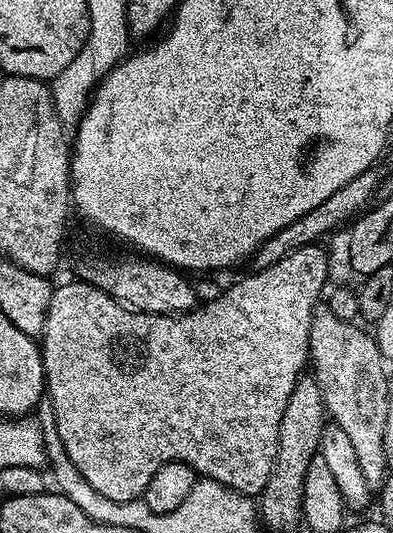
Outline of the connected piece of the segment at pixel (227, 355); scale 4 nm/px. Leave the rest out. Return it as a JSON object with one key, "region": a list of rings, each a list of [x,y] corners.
{"region":[[[318,242],[300,246],[300,250],[292,250],[292,254],[280,258],[280,262],[251,271],[251,276],[236,281],[227,292],[220,293],[215,300],[210,300],[207,304],[199,303],[191,312],[181,312],[179,316],[157,316],[151,312],[137,311],[115,300],[94,284],[59,283],[55,287],[48,306],[48,318],[44,322],[44,330],[40,337],[46,392],[52,402],[60,442],[64,442],[68,458],[72,458],[74,472],[86,479],[86,484],[94,496],[103,496],[121,504],[137,500],[148,486],[152,474],[160,470],[160,466],[168,462],[184,462],[192,466],[192,470],[199,477],[220,482],[233,492],[240,492],[244,496],[261,497],[262,488],[272,474],[276,446],[280,438],[280,418],[284,418],[284,406],[288,406],[288,398],[296,382],[303,375],[310,358],[310,320],[319,303],[318,295],[326,284],[326,275],[330,272],[330,260],[322,246]]]}

